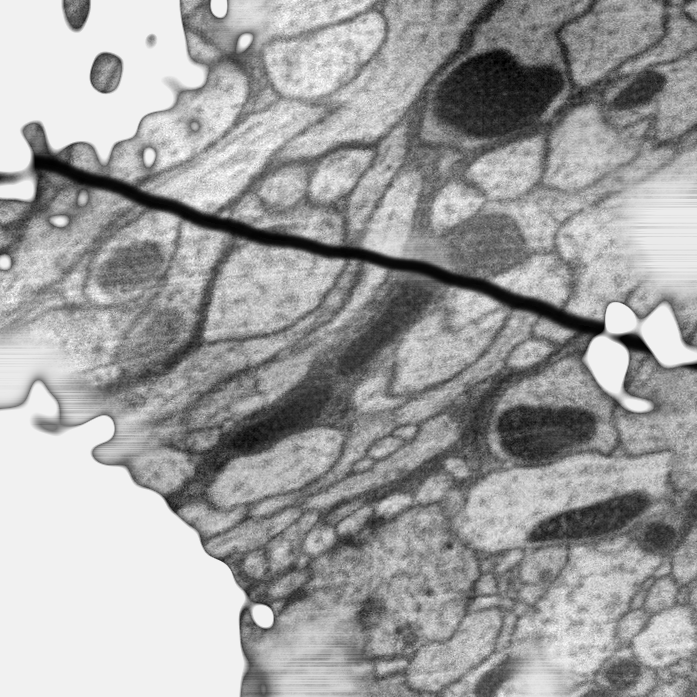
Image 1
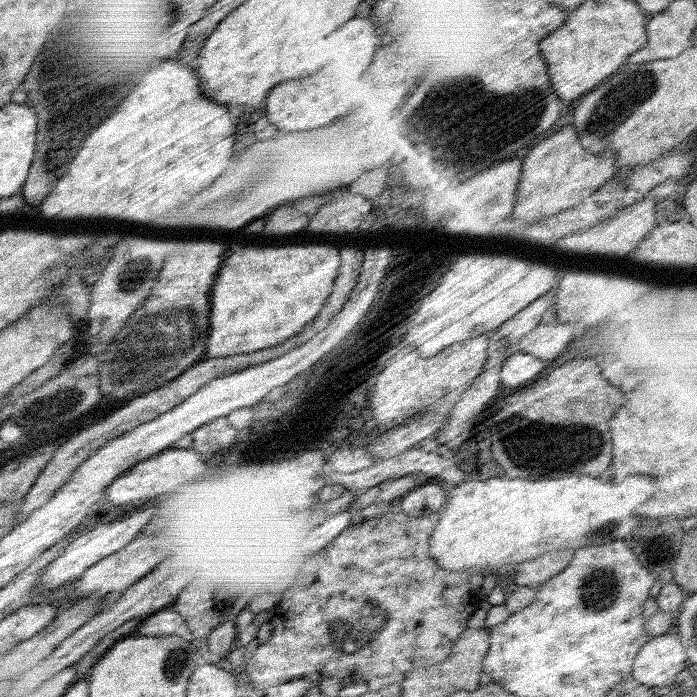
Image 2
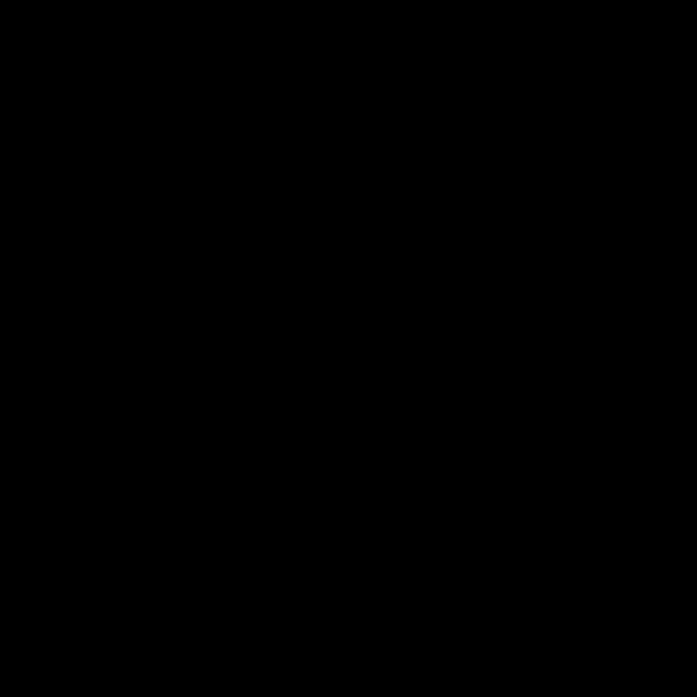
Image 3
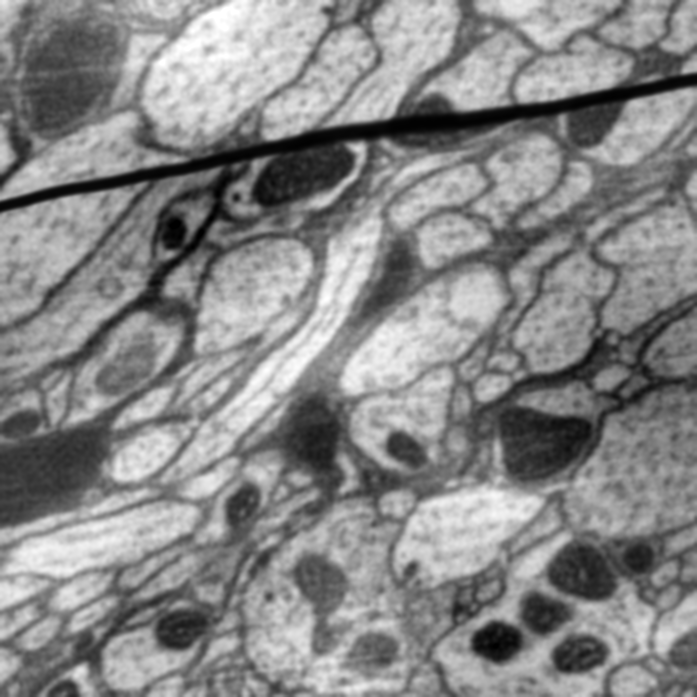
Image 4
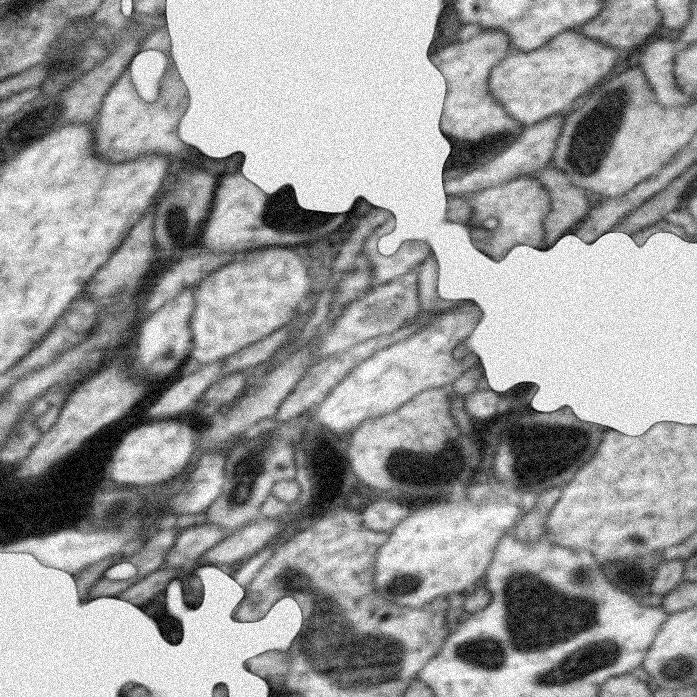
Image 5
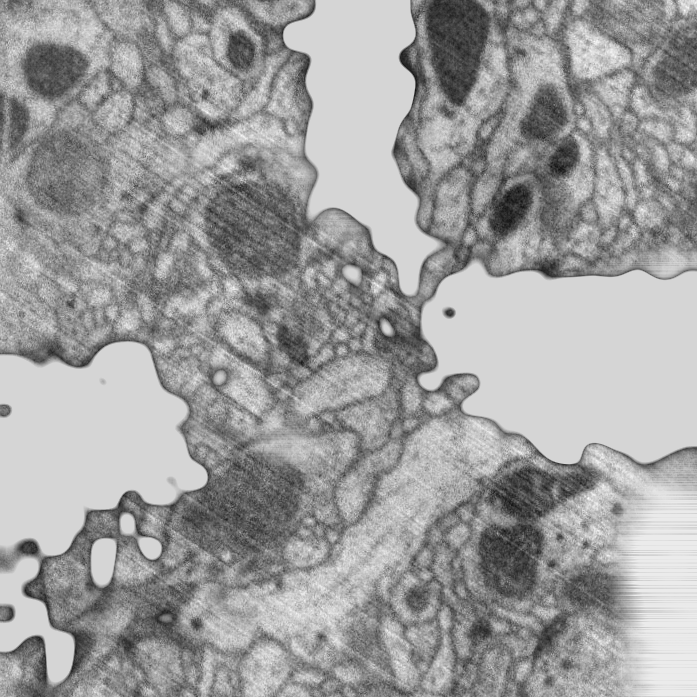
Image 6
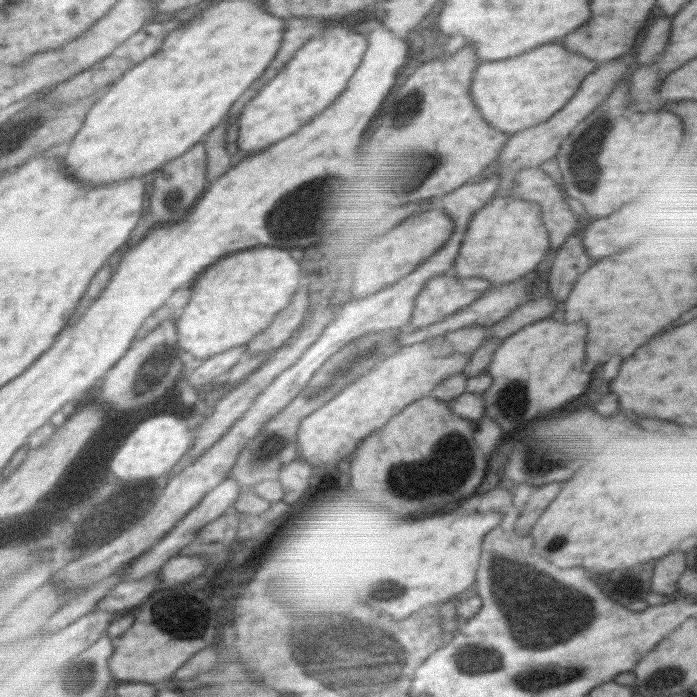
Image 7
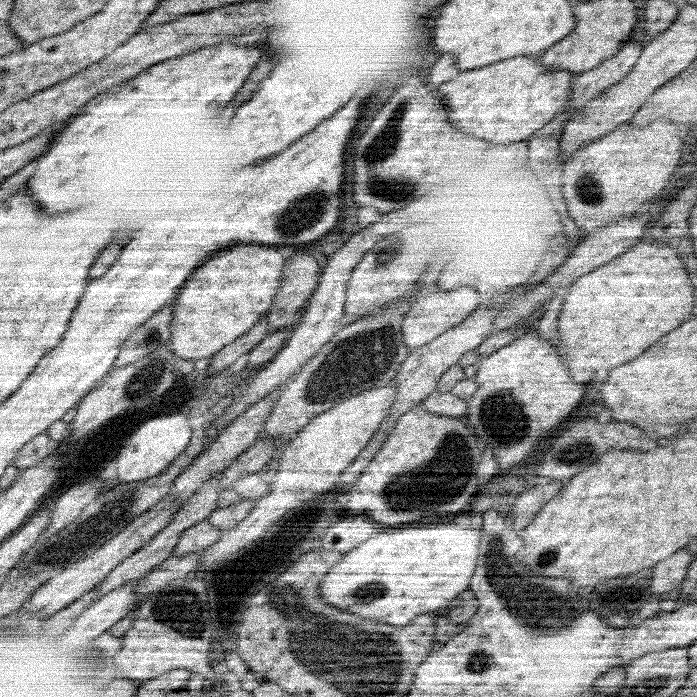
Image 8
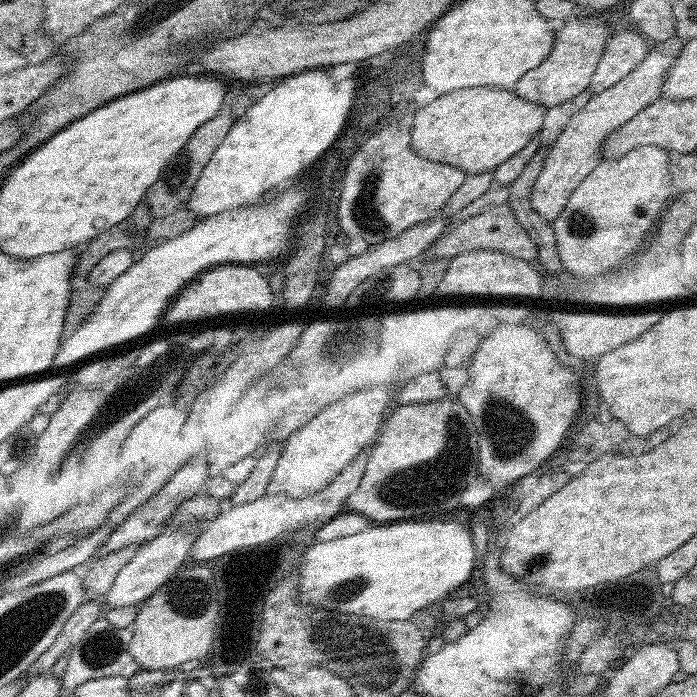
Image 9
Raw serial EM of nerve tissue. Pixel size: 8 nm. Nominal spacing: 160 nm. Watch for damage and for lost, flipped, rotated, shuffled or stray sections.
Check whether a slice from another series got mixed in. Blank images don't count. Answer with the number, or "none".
6

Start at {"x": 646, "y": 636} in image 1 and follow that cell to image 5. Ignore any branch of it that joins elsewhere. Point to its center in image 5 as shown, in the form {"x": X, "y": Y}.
{"x": 625, "y": 694}

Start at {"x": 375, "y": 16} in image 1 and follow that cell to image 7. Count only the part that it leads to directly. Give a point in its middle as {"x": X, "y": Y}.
{"x": 312, "y": 81}

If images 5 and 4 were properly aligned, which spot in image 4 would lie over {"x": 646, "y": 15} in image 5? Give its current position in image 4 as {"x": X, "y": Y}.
{"x": 649, "y": 30}

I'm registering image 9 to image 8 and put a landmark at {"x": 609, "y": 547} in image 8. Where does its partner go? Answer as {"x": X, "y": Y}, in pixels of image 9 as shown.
{"x": 615, "y": 538}

